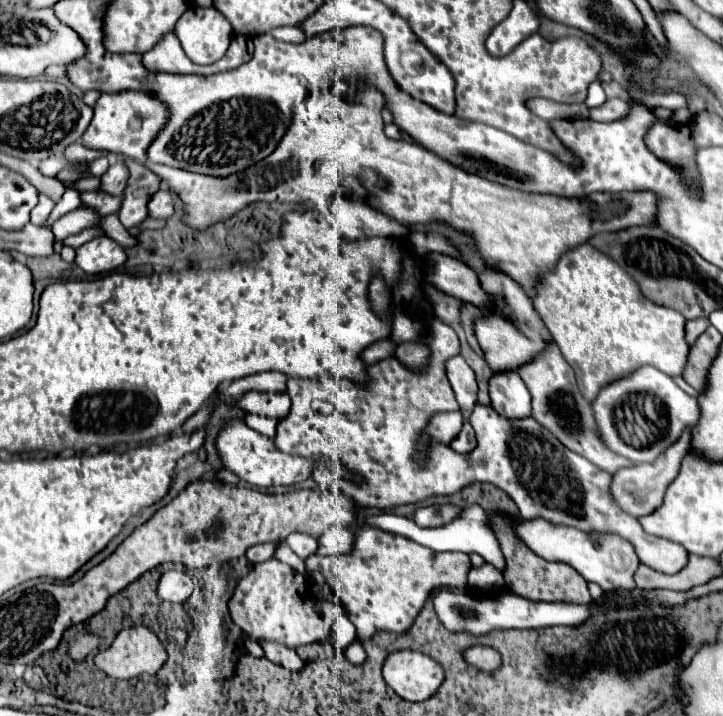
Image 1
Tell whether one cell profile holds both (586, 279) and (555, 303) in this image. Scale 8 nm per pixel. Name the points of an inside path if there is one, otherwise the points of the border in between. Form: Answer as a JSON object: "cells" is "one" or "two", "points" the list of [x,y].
{"cells":"one","points":[[561,311]]}

